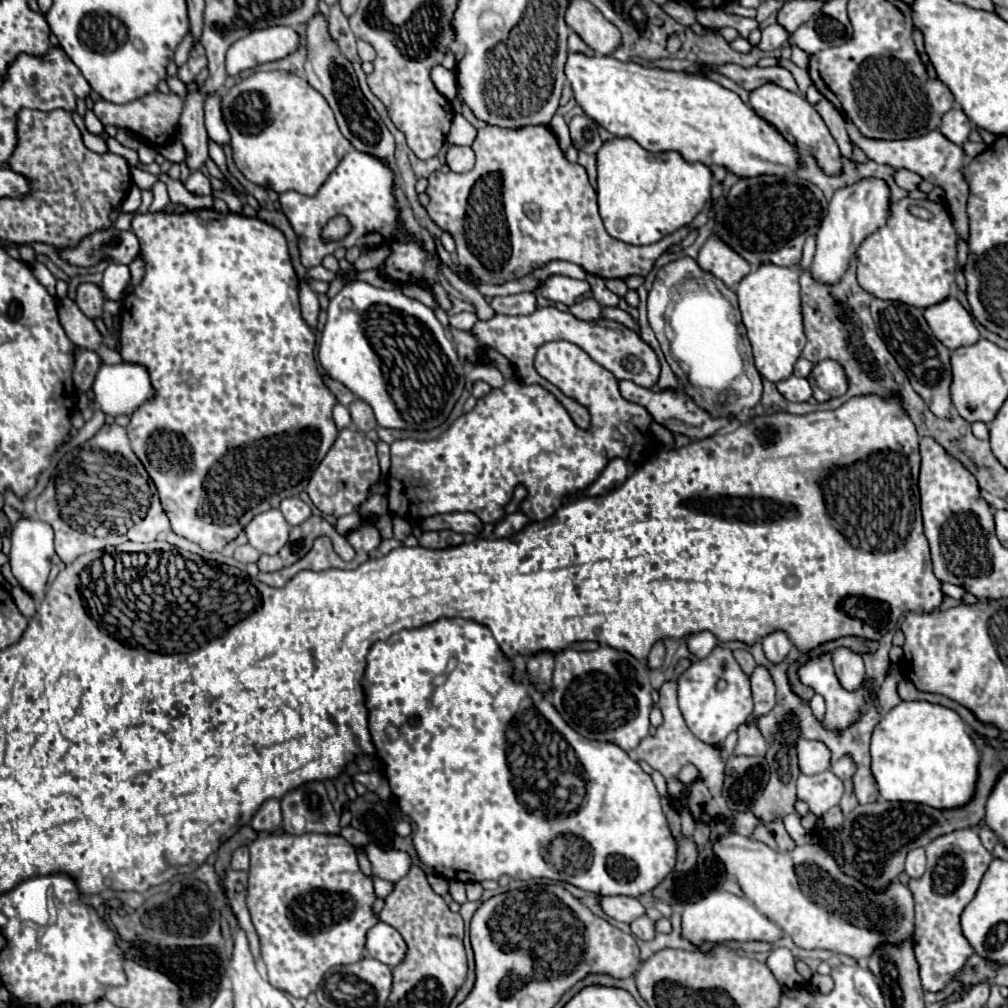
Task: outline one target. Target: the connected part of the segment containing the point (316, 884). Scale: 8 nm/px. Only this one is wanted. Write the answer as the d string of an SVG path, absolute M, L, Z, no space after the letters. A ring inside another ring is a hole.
M262 835L250 845L246 905L260 939L260 957L266 963L270 985L292 997L314 993L330 967L362 959L366 931L378 923L372 915L374 901L372 881L362 875L356 849L340 835Z

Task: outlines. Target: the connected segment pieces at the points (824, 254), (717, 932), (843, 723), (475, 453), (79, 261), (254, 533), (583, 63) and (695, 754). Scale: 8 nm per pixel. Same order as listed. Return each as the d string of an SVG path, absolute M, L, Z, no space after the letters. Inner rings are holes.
M860 179L852 187L844 187L834 193L828 205L828 219L822 221L820 231L816 233L816 253L810 271L818 283L834 285L842 279L860 243L886 223L890 215L888 199L890 199L890 189L880 179Z
M714 891L704 899L686 905L682 913L682 935L692 945L702 943L724 943L724 941L764 941L776 943L782 939L782 929L772 923L766 915L762 915L748 899L738 897L728 891Z
M830 653L818 655L818 657L808 659L806 663L802 663L802 665L798 667L798 679L800 679L800 683L812 687L814 693L818 693L818 695L824 697L824 701L826 701L826 715L824 715L824 719L822 719L822 727L828 729L828 731L834 731L834 733L842 733L844 729L848 729L850 725L854 725L854 723L860 719L860 715L862 715L860 709L862 709L864 703L866 703L866 701L864 701L866 683L868 683L870 687L874 687L874 679L870 679L870 681L864 679L862 687L858 687L856 691L846 691L846 689L840 685L836 673L834 673Z
M568 341L546 343L538 349L536 371L550 383L560 387L568 397L576 399L580 405L590 409L592 421L588 429L580 429L562 407L562 403L540 385L524 385L518 381L506 381L500 389L490 389L478 399L472 411L462 413L440 437L432 441L418 439L398 439L390 445L390 473L388 473L388 509L392 515L406 519L412 525L420 525L422 519L454 511L472 511L484 523L498 523L506 515L504 507L510 503L516 485L524 485L528 495L520 503L520 511L530 521L544 521L554 515L566 499L578 491L590 487L606 463L612 457L622 457L630 467L636 465L634 445L648 443L648 425L652 423L650 413L636 403L622 399L618 391L618 381L602 365L594 363L580 347Z
M116 227L84 237L76 249L62 249L62 257L80 267L92 267L104 257L128 265L138 253L136 235L132 231L118 231Z
M270 509L264 513L258 513L248 525L246 525L246 537L248 543L266 555L276 555L284 543L288 541L290 525L286 523L284 515L278 509Z
M568 51L568 59L566 59L566 79L570 81L572 85L572 93L574 93L574 99L576 103L582 107L582 111L594 119L598 125L602 125L604 129L608 129L612 135L616 137L632 137L634 141L638 141L644 149L648 151L678 151L688 163L704 163L704 165L724 165L728 171L736 173L738 177L758 177L758 175L786 175L786 173L794 173L798 169L798 149L794 145L790 145L788 141L782 139L782 135L778 135L778 131L768 125L764 119L760 119L750 105L742 103L742 99L720 87L718 83L706 79L706 77L698 77L698 75L692 75L692 73L686 73L686 71L666 71L666 69L658 69L658 67L642 67L638 63L624 63L624 61L618 61L614 57L608 57L608 55L592 55L592 57L586 57L584 53L572 53Z
M668 681L662 685L660 689L660 711L664 715L664 723L658 727L656 735L654 737L646 737L634 751L630 751L628 755L636 761L644 759L652 769L660 771L666 781L668 781L668 793L670 793L670 799L674 801L674 805L680 809L688 809L692 813L694 819L702 819L702 821L712 821L716 815L724 815L728 817L728 823L732 829L736 829L740 835L746 835L750 837L754 827L758 825L758 819L748 811L748 813L732 813L728 811L726 807L726 801L724 797L720 795L722 791L722 785L724 785L724 763L720 759L720 751L704 741L700 741L698 737L692 735L692 731L686 727L684 719L682 719L682 713L678 709L678 699L676 699L676 681ZM686 763L692 763L698 767L700 771L700 777L690 785L690 795L686 795L684 799L680 799L680 791L686 791L688 785L682 785L678 781L674 781L676 773L686 765Z

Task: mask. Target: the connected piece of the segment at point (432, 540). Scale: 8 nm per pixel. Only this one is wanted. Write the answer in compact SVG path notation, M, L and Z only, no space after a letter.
M424 531L420 537L420 545L430 549L446 549L452 545L460 545L462 539L464 537L454 531Z

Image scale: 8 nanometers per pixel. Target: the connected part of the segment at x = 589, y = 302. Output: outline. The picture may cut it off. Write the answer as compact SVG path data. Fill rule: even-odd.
M582 299L582 301L574 303L568 311L576 319L582 319L582 321L596 321L600 317L600 305L594 299Z

